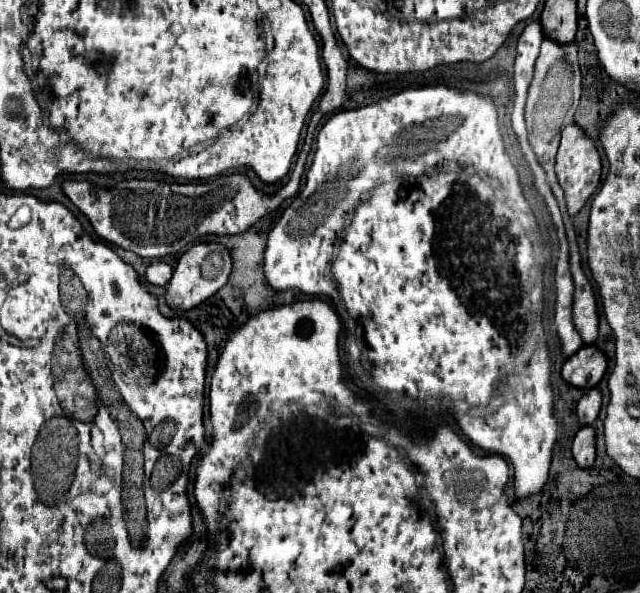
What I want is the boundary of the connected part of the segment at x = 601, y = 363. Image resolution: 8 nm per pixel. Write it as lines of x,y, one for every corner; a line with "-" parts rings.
583,345
575,355
571,355
563,365
563,379
581,389
597,387
607,373
607,357
597,345

